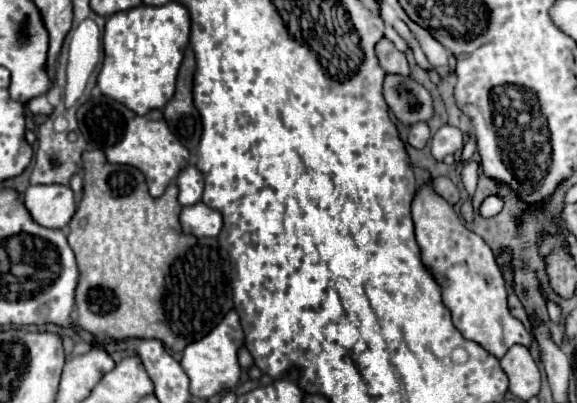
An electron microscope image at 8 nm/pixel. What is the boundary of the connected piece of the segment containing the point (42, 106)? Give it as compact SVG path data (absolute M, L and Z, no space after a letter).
M44 94L32 98L32 102L28 102L26 106L28 106L28 110L34 112L34 114L50 114L50 112L52 112L52 106L50 106L50 102L46 100Z

